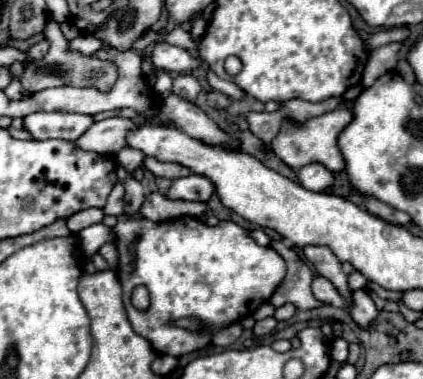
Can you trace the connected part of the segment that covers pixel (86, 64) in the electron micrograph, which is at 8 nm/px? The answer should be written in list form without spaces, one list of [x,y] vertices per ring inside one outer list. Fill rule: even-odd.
[[[47,20],[45,26],[53,26],[53,44],[51,44],[51,50],[49,54],[39,60],[39,62],[33,62],[29,66],[25,66],[25,72],[23,72],[23,78],[21,78],[21,84],[27,92],[39,92],[39,90],[45,90],[45,88],[53,88],[53,86],[61,86],[61,84],[73,84],[73,86],[79,86],[79,88],[99,88],[99,90],[109,90],[109,86],[117,80],[117,68],[113,62],[103,62],[99,58],[93,58],[93,56],[83,56],[79,52],[71,52],[67,46],[69,46],[69,40],[63,36],[59,24],[55,20]]]

